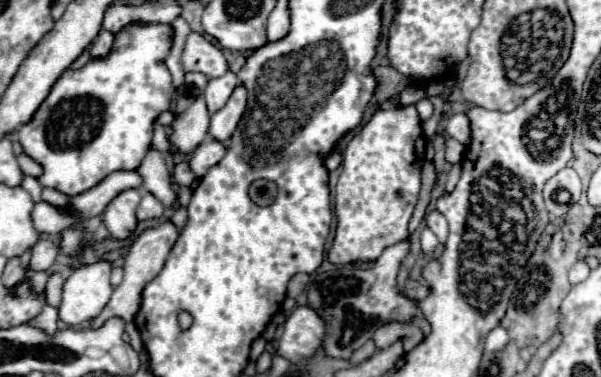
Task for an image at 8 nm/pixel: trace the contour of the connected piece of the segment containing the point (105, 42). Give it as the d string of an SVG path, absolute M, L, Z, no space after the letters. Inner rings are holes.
M101 28L101 32L95 36L95 40L89 46L91 56L99 58L99 54L107 54L107 50L111 50L111 38L113 38L113 34Z

